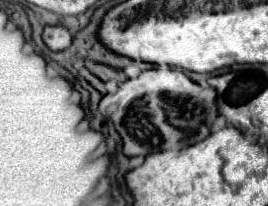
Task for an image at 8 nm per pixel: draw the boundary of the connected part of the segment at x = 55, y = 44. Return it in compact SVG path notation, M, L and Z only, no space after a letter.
M45 25L43 41L51 51L63 51L63 49L71 47L73 35L63 25Z

